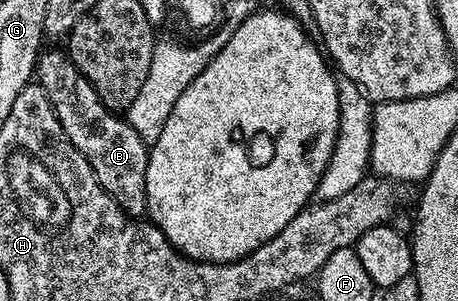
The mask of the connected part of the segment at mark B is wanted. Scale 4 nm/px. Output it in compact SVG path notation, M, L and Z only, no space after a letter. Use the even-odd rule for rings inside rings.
M65 49L48 50L38 60L37 85L44 88L68 140L72 140L84 160L88 160L104 192L116 200L129 218L141 219L146 214L146 173L150 159L147 142L136 136L125 117L102 103L96 88L92 88L92 84L79 72Z

